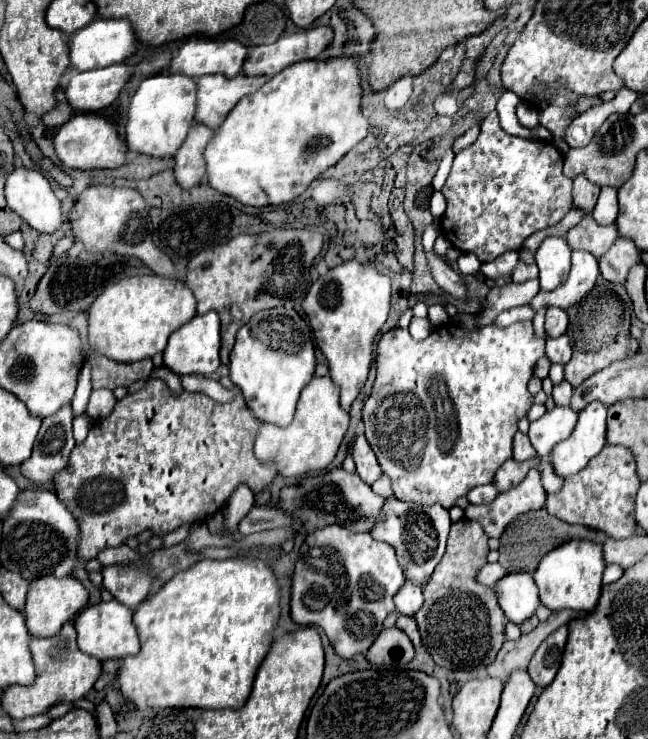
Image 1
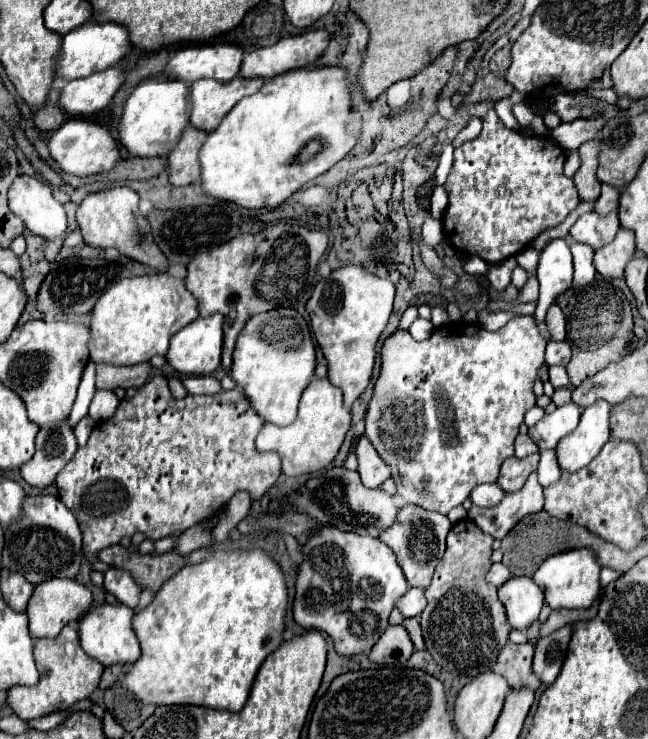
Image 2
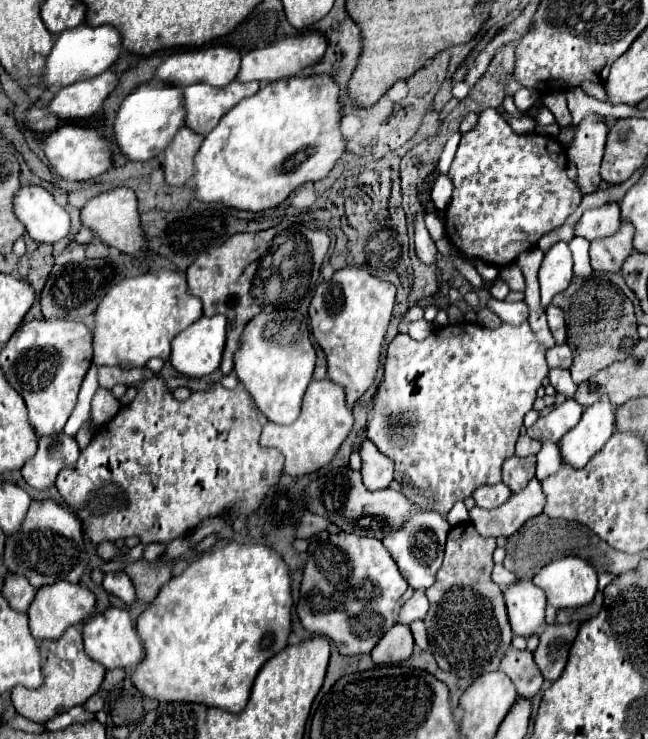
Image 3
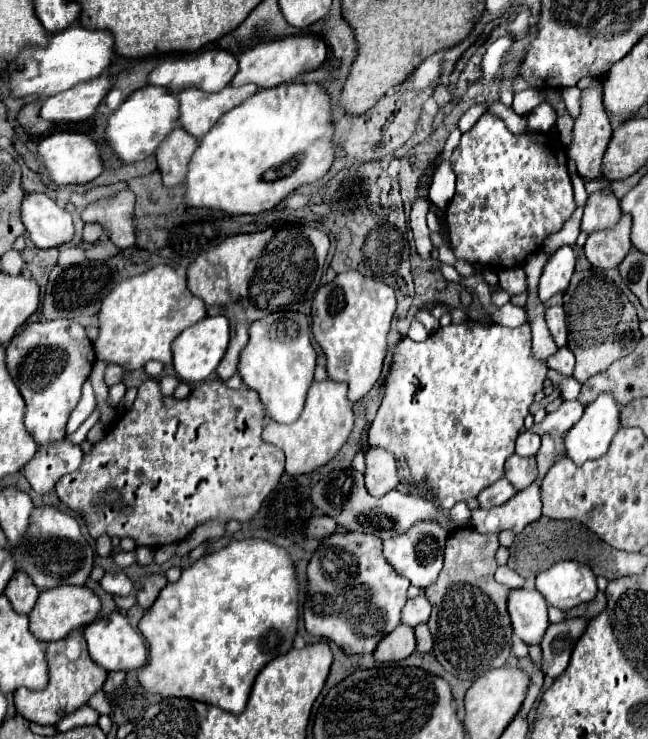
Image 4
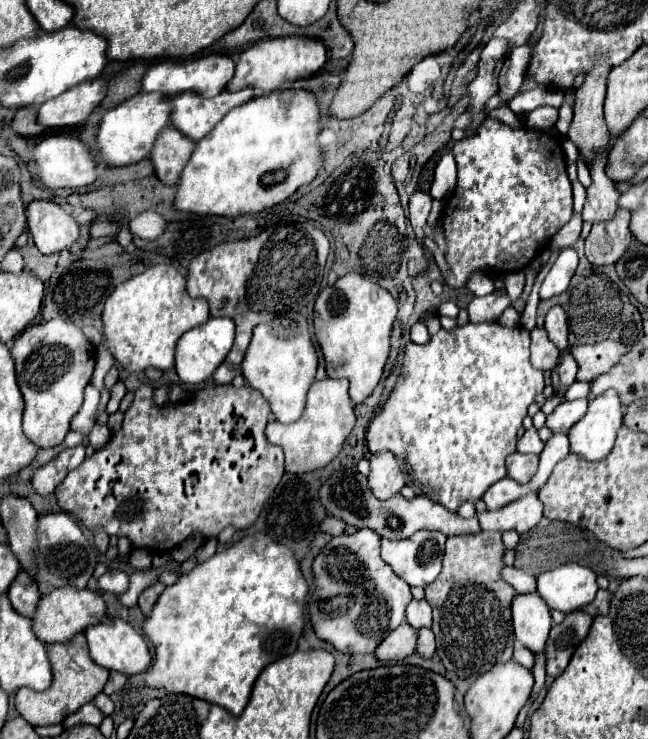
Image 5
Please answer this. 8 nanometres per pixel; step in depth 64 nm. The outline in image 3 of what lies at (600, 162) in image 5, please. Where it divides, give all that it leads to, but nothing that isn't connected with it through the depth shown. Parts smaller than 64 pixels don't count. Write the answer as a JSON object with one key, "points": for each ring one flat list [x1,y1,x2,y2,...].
{"points":[[616,202,586,210,576,224,576,236,586,240,596,240,604,236,612,236,620,226,620,206]]}

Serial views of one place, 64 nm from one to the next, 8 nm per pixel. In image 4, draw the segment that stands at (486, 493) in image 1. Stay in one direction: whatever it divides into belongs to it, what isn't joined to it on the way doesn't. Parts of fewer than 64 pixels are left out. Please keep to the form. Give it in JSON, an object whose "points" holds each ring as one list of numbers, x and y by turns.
{"points":[[498,480,492,486,484,488,484,492,480,492,478,502,482,508,494,508,494,506,502,506,506,504,512,496,516,496,516,488,512,484,508,484,508,480]]}

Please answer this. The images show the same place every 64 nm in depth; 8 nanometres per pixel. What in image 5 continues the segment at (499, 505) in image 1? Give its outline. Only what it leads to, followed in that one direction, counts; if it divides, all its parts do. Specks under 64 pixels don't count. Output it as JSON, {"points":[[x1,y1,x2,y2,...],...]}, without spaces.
{"points":[[536,494,514,500,512,504,500,510,488,510,484,514,478,514,482,530,500,530,500,532,516,530,518,534,532,530,540,522,540,518,542,504]]}

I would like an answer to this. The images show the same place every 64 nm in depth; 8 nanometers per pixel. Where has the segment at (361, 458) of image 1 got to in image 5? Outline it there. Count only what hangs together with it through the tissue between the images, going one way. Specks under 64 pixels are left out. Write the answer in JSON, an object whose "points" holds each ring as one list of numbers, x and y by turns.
{"points":[[380,452,370,456,368,484,374,496,380,500,388,500,402,492,402,488,406,486,406,480,396,458,390,452]]}

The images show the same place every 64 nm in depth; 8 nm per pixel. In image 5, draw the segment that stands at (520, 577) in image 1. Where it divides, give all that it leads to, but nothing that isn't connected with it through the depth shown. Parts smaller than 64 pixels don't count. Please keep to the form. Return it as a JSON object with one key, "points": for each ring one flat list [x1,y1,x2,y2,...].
{"points":[[536,592,528,596,520,596,520,594,514,596,512,624,514,624,516,640,520,640,528,650,532,650,534,654,546,652,552,618,548,606]]}

